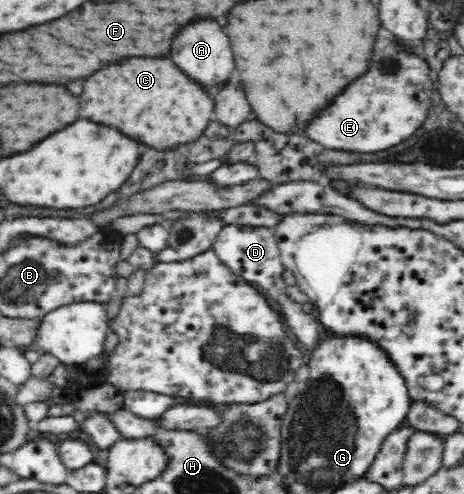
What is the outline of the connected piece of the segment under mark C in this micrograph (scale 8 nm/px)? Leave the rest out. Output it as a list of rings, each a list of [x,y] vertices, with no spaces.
[[[132,58],[130,62],[124,62],[122,66],[110,66],[100,70],[98,74],[92,74],[84,82],[82,92],[82,118],[96,122],[106,128],[116,128],[120,134],[128,136],[130,140],[136,140],[138,144],[144,144],[152,150],[164,152],[164,150],[176,150],[182,142],[190,144],[196,138],[202,136],[204,128],[208,126],[208,116],[212,116],[214,102],[212,98],[198,88],[178,66],[174,66],[172,60],[160,60],[160,58]]]

